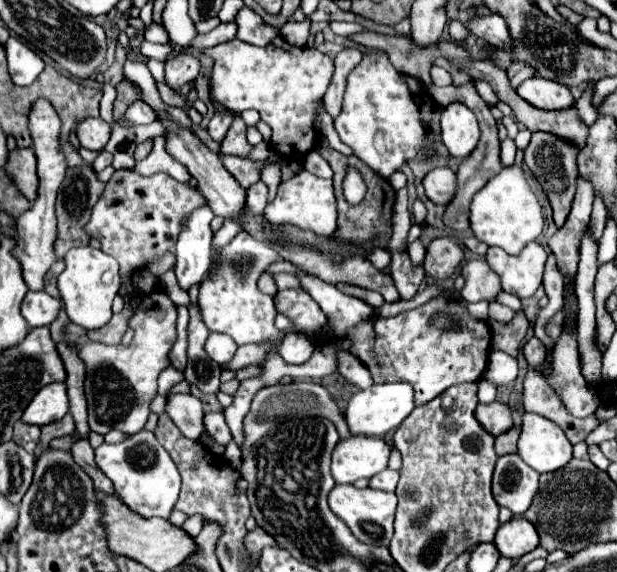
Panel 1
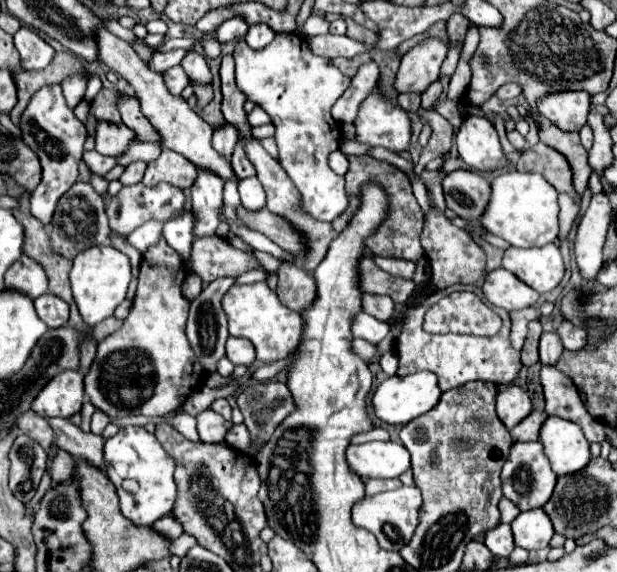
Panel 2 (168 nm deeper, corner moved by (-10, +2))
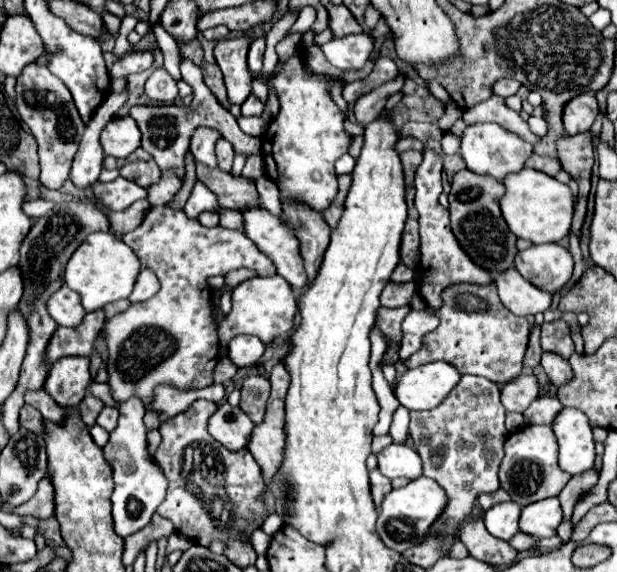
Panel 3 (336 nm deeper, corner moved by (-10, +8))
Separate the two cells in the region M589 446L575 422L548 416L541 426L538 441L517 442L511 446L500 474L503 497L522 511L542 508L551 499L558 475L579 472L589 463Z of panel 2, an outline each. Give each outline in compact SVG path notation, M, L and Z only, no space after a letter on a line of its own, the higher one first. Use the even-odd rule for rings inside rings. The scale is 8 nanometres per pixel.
M548 416L541 426L538 441L543 445L545 457L549 460L551 469L555 474L569 475L579 472L591 460L590 443L585 439L579 425L570 420Z
M540 441L517 442L511 446L500 474L502 494L519 510L539 509L551 499L557 478L558 474L555 474L551 469Z

